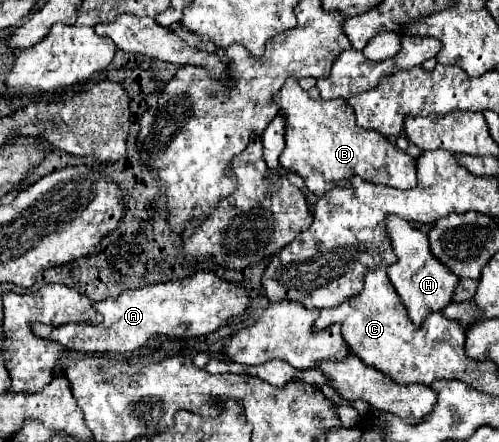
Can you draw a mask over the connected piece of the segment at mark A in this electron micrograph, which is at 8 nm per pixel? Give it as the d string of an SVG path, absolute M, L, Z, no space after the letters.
M196 271L192 277L180 281L168 281L158 285L146 285L134 291L124 291L118 299L106 299L94 303L96 311L104 315L104 323L66 323L66 325L32 325L38 337L60 343L76 353L132 353L142 347L152 335L168 335L170 339L200 337L214 333L226 319L240 315L250 305L246 287L216 277L212 271Z

